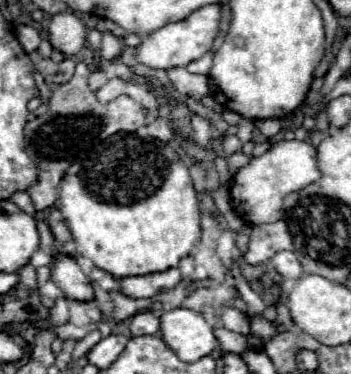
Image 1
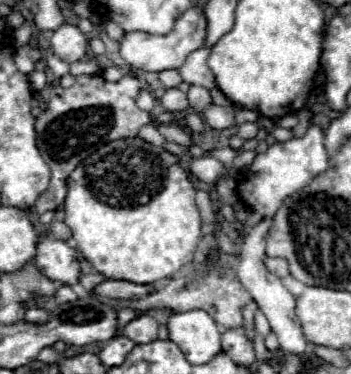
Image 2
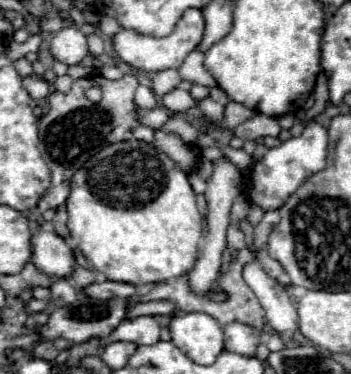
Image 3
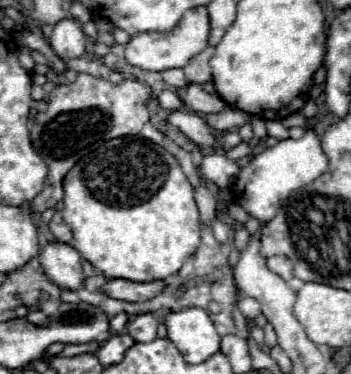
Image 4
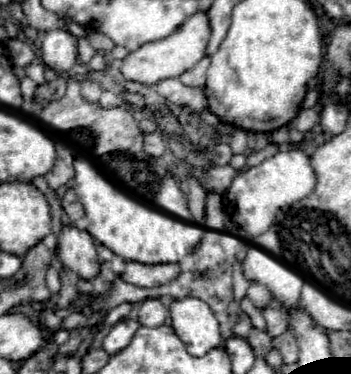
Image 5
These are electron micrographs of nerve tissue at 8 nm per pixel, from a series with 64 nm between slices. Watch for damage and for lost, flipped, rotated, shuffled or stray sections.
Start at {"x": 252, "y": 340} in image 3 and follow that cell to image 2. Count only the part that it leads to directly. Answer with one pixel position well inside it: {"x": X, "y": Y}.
{"x": 236, "y": 345}

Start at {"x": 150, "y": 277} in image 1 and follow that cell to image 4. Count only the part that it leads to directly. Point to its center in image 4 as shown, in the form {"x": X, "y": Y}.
{"x": 120, "y": 290}

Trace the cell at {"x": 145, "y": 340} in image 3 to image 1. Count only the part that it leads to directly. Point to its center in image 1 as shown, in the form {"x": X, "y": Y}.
{"x": 145, "y": 323}

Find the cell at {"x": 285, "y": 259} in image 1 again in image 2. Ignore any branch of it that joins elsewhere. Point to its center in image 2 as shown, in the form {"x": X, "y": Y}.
{"x": 279, "y": 267}

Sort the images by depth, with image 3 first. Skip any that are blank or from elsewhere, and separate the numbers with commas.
3, 2, 4, 5, 1

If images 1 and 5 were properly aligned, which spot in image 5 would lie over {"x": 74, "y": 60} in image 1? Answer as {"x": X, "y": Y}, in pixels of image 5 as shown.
{"x": 65, "y": 75}

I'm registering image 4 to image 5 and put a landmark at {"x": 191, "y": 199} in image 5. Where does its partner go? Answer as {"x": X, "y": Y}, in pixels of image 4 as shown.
{"x": 198, "y": 187}

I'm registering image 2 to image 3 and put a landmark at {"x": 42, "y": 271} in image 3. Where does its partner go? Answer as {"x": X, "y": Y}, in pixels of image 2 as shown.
{"x": 42, "y": 271}

